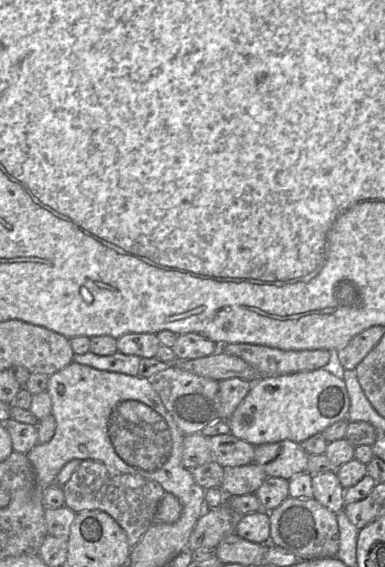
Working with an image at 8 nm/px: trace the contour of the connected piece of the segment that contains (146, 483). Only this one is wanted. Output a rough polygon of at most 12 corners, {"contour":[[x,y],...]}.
{"contour":[[81,461],[62,486],[74,513],[100,510],[131,548],[156,522],[156,481]]}

